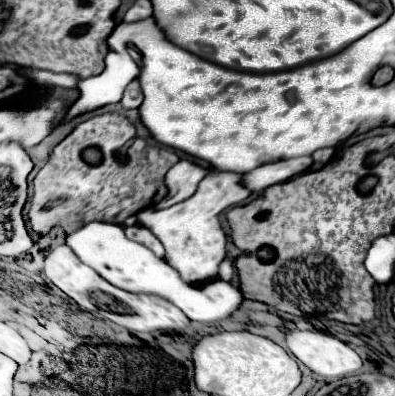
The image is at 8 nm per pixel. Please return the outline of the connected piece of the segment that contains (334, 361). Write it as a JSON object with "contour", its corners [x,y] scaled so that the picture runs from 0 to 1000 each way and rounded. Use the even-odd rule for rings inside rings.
{"contour":[[[729,838],[724,874],[795,944],[825,955],[871,955],[911,939],[916,924],[911,899],[881,869],[825,838]]]}

